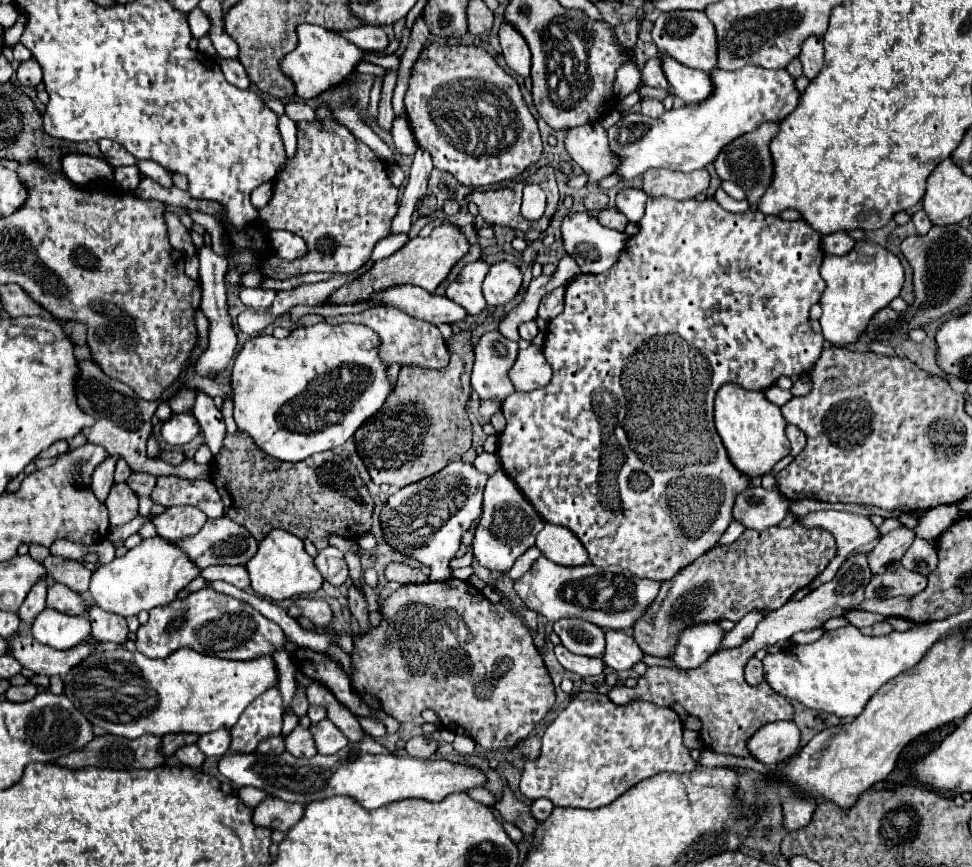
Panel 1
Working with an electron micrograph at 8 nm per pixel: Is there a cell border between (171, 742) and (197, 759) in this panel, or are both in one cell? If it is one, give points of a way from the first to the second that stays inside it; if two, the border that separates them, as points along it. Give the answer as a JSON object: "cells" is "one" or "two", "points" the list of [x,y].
{"cells":"two","points":[[173,758],[175,752],[179,748],[197,743]]}

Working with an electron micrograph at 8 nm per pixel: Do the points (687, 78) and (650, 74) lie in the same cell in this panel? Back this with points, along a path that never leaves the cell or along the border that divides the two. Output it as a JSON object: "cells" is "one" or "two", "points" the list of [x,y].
{"cells":"two","points":[[659,57],[661,61],[661,66],[663,67],[664,75],[667,77],[668,83],[670,84],[669,90]]}

